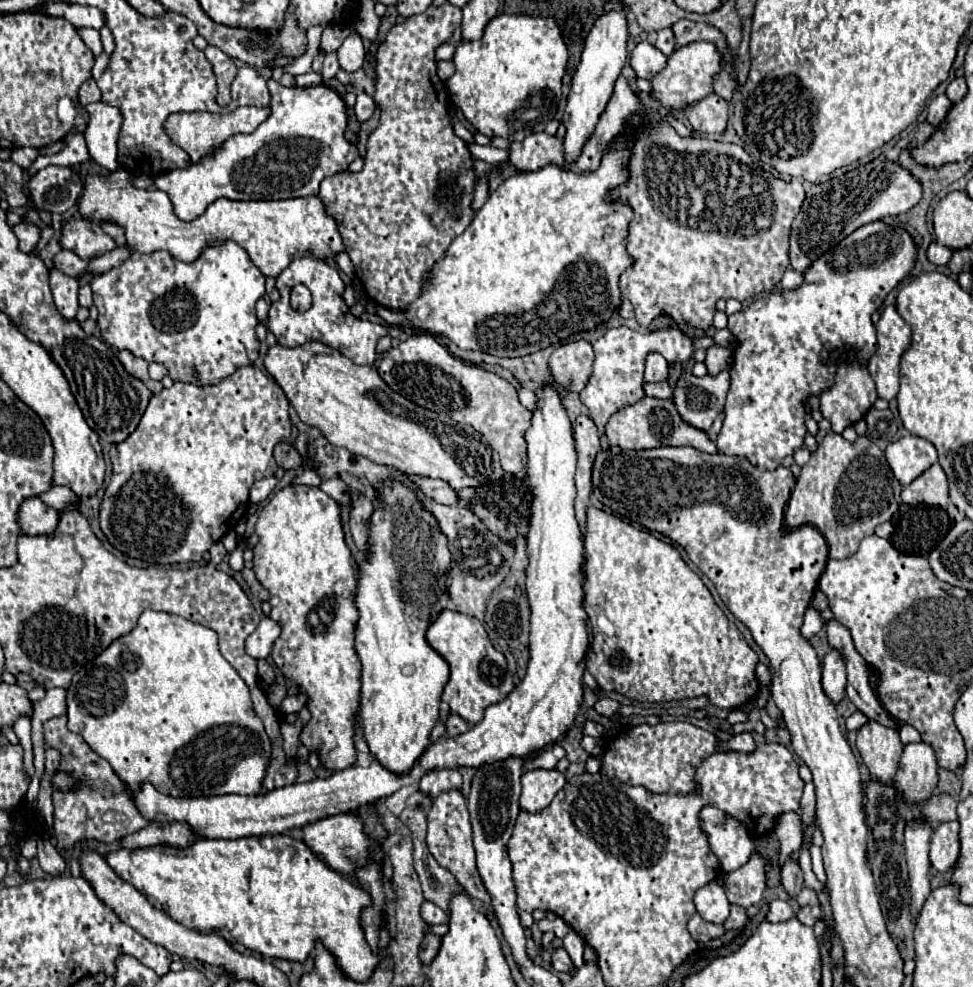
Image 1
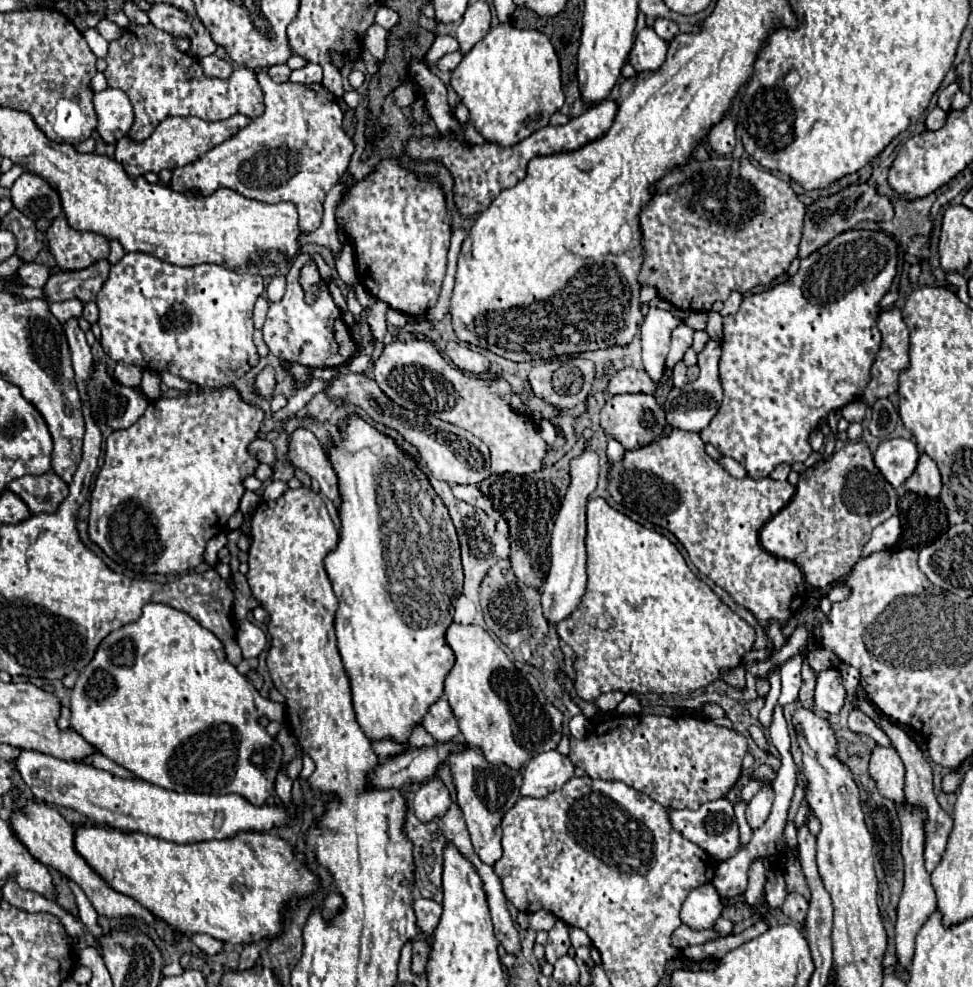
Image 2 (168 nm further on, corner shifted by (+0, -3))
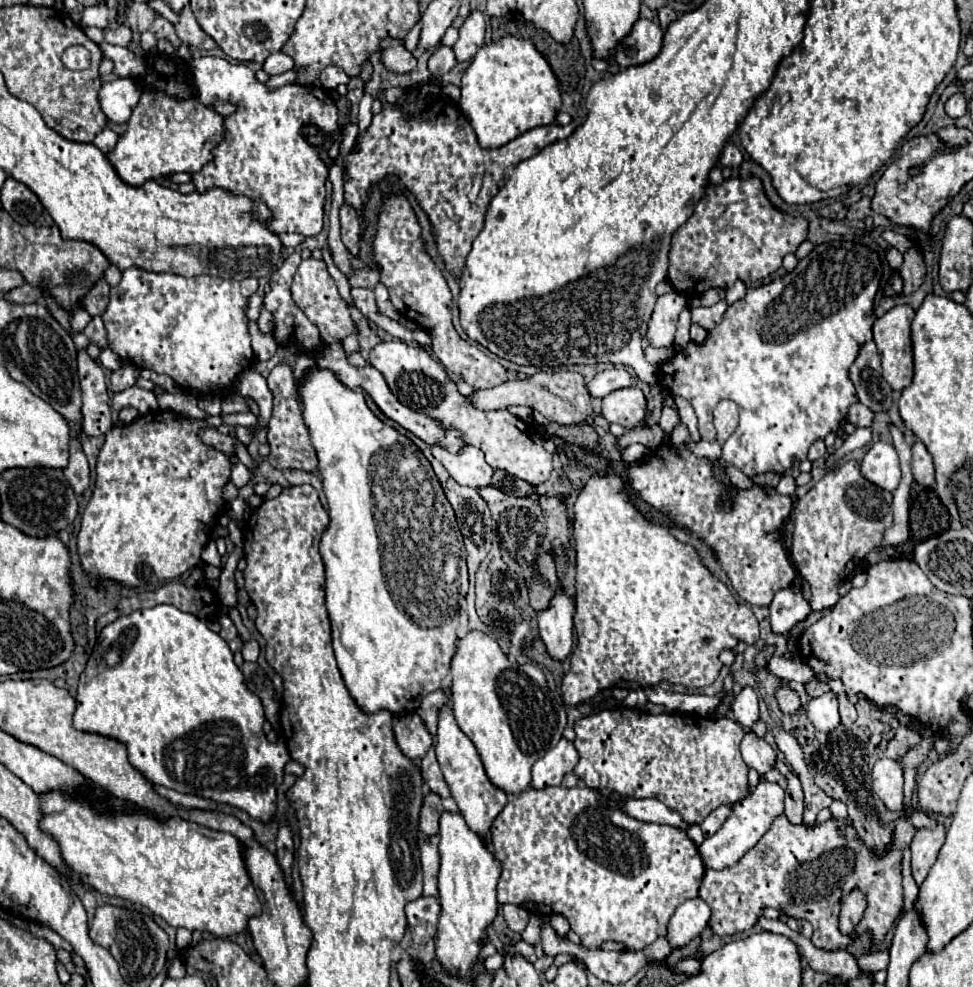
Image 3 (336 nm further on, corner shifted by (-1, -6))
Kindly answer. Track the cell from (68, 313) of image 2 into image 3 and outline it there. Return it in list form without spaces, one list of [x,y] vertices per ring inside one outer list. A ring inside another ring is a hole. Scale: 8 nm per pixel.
[[[71,309],[69,311],[69,321],[74,333],[82,332],[85,329],[85,325],[91,321],[91,315],[85,311],[85,309]]]

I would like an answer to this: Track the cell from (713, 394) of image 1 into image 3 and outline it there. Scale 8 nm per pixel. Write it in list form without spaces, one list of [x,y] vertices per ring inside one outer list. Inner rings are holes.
[[[663,407],[661,421],[659,421],[661,429],[663,429],[665,433],[671,433],[679,423],[681,423],[681,419],[679,419],[679,411],[677,411],[675,407]]]

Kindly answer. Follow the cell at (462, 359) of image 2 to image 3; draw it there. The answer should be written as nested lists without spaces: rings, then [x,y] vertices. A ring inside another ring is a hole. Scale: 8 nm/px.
[[[387,193],[383,197],[383,205],[377,217],[377,227],[373,237],[373,261],[381,269],[381,283],[387,287],[395,309],[403,317],[431,331],[433,351],[449,373],[461,375],[463,381],[473,385],[475,389],[491,389],[509,379],[507,371],[495,359],[491,359],[475,345],[463,341],[457,335],[451,323],[451,303],[453,303],[451,291],[447,287],[447,281],[441,269],[427,253],[427,247],[421,235],[421,225],[417,221],[417,215],[409,199],[401,193]]]

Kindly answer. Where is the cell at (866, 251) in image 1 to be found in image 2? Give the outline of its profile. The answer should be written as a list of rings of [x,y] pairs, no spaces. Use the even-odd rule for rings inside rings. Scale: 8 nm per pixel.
[[[848,230],[848,232],[842,232],[836,238],[832,238],[828,244],[824,244],[816,252],[812,252],[808,258],[804,258],[800,262],[798,272],[794,276],[790,276],[786,282],[780,282],[770,290],[746,296],[740,304],[740,310],[736,314],[724,316],[724,320],[722,320],[724,334],[722,334],[722,344],[720,344],[722,356],[720,356],[718,368],[720,368],[720,384],[724,390],[724,400],[722,400],[722,406],[718,408],[716,416],[710,420],[710,426],[706,426],[700,432],[700,438],[704,442],[714,444],[724,456],[730,456],[736,462],[740,462],[748,470],[750,478],[766,478],[778,464],[784,464],[784,462],[786,464],[804,462],[812,452],[810,442],[808,442],[810,432],[814,432],[818,428],[818,424],[822,420],[826,420],[830,410],[838,410],[844,404],[862,398],[864,388],[870,382],[872,358],[876,356],[876,350],[880,348],[880,332],[876,328],[878,304],[880,304],[882,296],[888,292],[888,288],[892,286],[892,280],[896,276],[896,262],[898,262],[898,244],[888,234],[868,232],[868,230]]]

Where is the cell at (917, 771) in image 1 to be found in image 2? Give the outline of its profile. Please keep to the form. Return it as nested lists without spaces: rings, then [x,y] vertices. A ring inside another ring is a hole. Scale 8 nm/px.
[[[912,806],[900,810],[900,822],[902,822],[902,856],[904,856],[904,890],[898,904],[898,918],[896,918],[896,966],[908,968],[914,954],[914,938],[918,930],[924,926],[928,916],[936,910],[936,894],[930,884],[930,874],[924,870],[924,814],[920,810],[912,810]]]

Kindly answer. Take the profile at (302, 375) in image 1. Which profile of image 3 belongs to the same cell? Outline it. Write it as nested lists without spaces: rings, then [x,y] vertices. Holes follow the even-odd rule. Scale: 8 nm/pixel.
[[[431,445],[431,453],[459,485],[467,485],[475,489],[491,485],[493,469],[487,465],[481,449],[473,445],[465,445],[461,453],[449,453],[441,445]]]

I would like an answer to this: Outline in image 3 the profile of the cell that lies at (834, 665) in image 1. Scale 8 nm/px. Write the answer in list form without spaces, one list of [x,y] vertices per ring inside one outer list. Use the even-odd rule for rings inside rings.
[[[827,691],[827,693],[811,699],[809,705],[807,705],[807,717],[809,717],[809,721],[819,731],[831,731],[831,729],[835,729],[841,723],[837,695],[833,691]]]

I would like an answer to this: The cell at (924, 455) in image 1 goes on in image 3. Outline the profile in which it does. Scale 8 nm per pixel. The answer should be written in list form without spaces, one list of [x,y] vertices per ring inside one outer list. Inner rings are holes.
[[[885,441],[873,443],[873,447],[861,461],[861,473],[881,489],[895,491],[901,481],[901,467],[893,443]]]

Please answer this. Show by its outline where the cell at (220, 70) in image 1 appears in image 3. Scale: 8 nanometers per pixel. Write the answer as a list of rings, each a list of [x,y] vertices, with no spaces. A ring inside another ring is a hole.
[[[201,57],[201,59],[195,59],[193,63],[191,63],[191,71],[193,71],[193,79],[195,79],[195,89],[197,89],[197,99],[203,103],[203,105],[211,105],[213,101],[217,101],[217,99],[229,99],[229,101],[233,101],[233,103],[237,103],[237,113],[235,115],[231,115],[231,117],[225,117],[225,137],[223,137],[223,141],[215,147],[215,153],[213,153],[213,159],[199,171],[199,173],[193,173],[193,185],[197,187],[197,191],[207,191],[207,189],[211,189],[213,185],[215,187],[221,187],[221,189],[227,189],[227,191],[231,191],[231,193],[241,193],[241,195],[247,195],[247,197],[251,197],[251,199],[257,199],[257,201],[263,201],[271,211],[273,211],[273,219],[271,219],[271,223],[269,223],[269,227],[275,231],[275,233],[299,233],[299,235],[305,235],[305,237],[315,237],[315,235],[319,235],[321,233],[321,229],[323,229],[323,203],[325,203],[325,181],[327,181],[327,177],[329,177],[329,165],[321,159],[321,151],[319,151],[319,147],[317,145],[313,145],[307,137],[305,137],[305,133],[303,133],[303,127],[305,125],[311,125],[311,127],[315,127],[323,137],[327,137],[327,139],[333,139],[333,141],[337,141],[339,137],[341,137],[341,127],[337,125],[337,107],[335,107],[335,103],[333,103],[333,99],[331,99],[331,95],[329,95],[329,91],[327,89],[323,89],[323,87],[319,87],[319,85],[299,85],[299,83],[295,83],[295,85],[285,85],[285,87],[281,87],[281,89],[269,89],[265,83],[261,83],[261,81],[257,81],[257,77],[255,77],[255,71],[253,69],[249,69],[247,65],[243,65],[243,63],[239,63],[239,65],[233,65],[233,63],[229,63],[227,59],[221,59],[221,57]]]

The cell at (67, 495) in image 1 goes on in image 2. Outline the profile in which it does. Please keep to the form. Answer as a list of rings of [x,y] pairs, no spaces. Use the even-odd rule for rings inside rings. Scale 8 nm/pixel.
[[[52,470],[44,472],[40,476],[20,476],[6,486],[10,492],[14,492],[30,510],[32,516],[44,514],[44,512],[56,512],[60,502],[68,496],[68,484],[56,476]]]

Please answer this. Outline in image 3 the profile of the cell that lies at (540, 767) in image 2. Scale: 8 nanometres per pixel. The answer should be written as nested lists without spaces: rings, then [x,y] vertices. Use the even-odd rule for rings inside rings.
[[[561,739],[543,759],[539,759],[533,765],[533,789],[545,789],[545,787],[557,787],[561,785],[565,773],[571,773],[579,761],[579,755],[571,741]]]

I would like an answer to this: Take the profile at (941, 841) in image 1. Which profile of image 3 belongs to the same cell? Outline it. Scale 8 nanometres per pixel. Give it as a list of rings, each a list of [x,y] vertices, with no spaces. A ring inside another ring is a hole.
[[[941,821],[933,829],[917,829],[913,841],[911,841],[911,867],[913,877],[917,885],[921,885],[933,867],[933,861],[937,861],[937,853],[941,851],[941,845],[945,843],[945,827]]]

